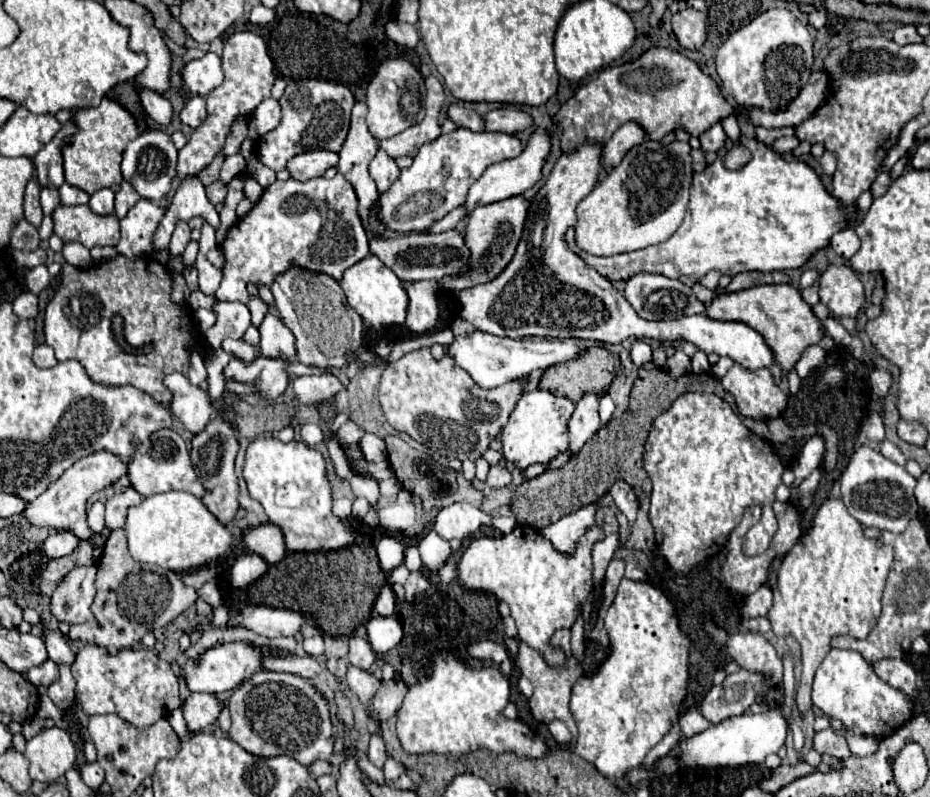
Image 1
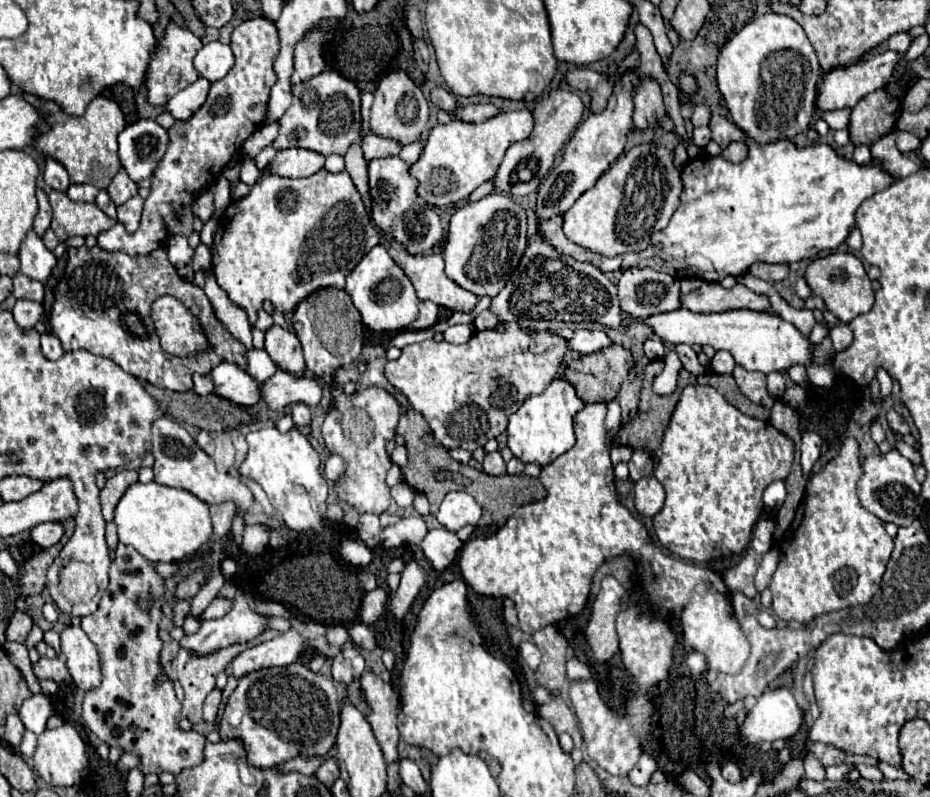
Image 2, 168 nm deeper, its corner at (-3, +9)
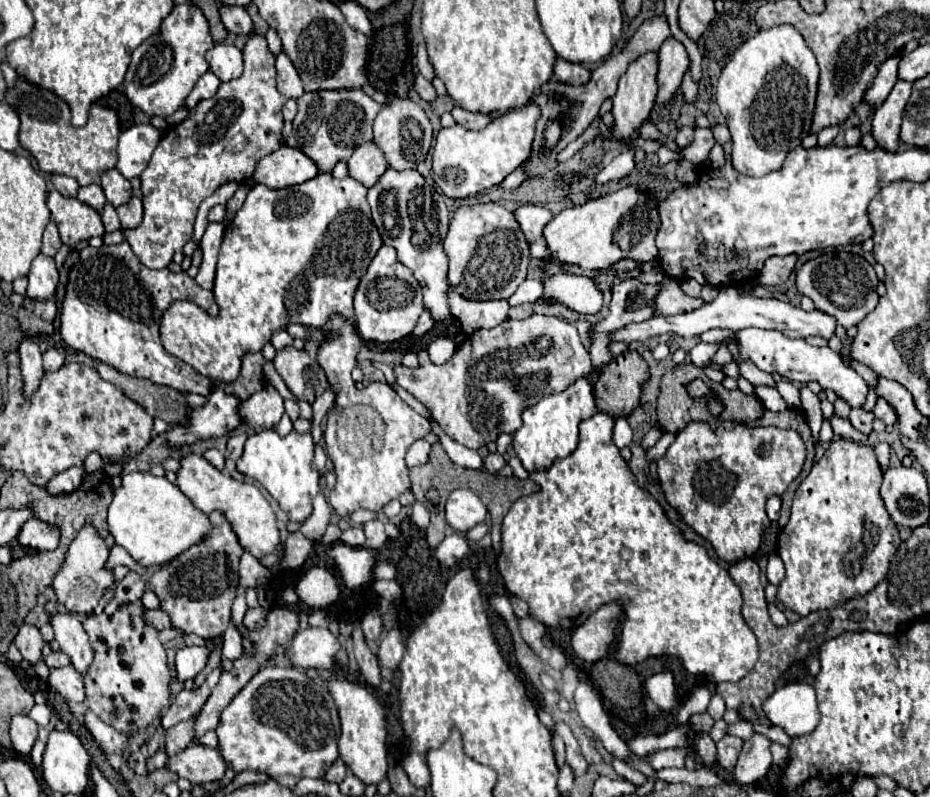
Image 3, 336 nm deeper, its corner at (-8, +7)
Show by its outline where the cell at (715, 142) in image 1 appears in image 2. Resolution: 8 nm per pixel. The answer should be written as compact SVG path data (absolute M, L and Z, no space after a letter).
M701 126L701 128L695 128L693 130L693 142L699 146L699 148L705 148L711 140L711 128L709 126Z

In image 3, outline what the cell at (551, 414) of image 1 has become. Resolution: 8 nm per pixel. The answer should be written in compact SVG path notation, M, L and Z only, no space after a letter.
M578 378L570 388L558 394L544 396L538 404L530 406L522 414L522 428L514 432L514 450L522 466L528 472L550 468L556 458L570 456L578 446L578 424L598 412L594 402L594 388L590 380Z

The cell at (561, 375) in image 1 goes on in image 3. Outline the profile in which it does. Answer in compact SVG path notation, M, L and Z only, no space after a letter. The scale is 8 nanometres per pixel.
M624 350L616 360L612 360L606 372L594 384L594 396L600 412L614 418L630 416L640 404L642 384L648 380L650 370L646 360L634 350Z

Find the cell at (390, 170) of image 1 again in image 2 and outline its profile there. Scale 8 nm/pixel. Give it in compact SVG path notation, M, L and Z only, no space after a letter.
M399 156L371 160L369 186L375 202L373 220L377 222L377 226L381 226L387 234L391 234L397 242L401 242L411 254L429 254L429 246L441 240L443 228L437 212L425 202L421 202L421 198L417 198L415 194L417 180L409 176L409 164L403 162Z

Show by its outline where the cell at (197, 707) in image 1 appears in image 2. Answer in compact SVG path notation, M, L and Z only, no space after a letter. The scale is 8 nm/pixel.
M213 690L207 698L205 698L205 704L203 704L203 720L205 722L215 722L217 718L217 712L219 712L219 702L221 702L221 692L219 690Z

